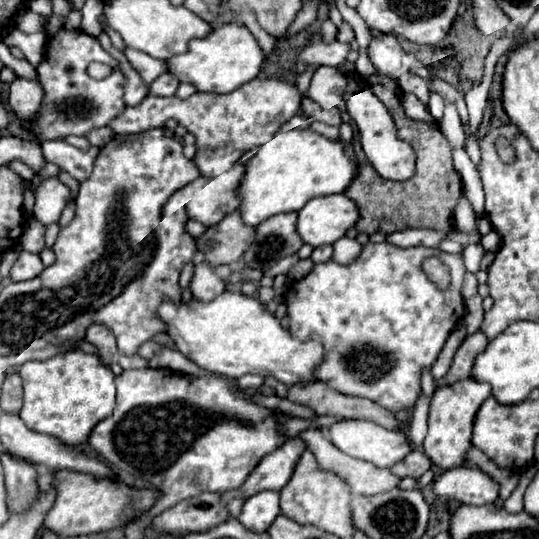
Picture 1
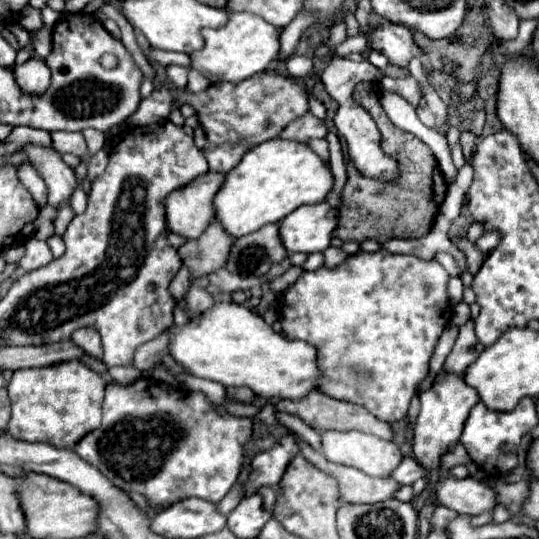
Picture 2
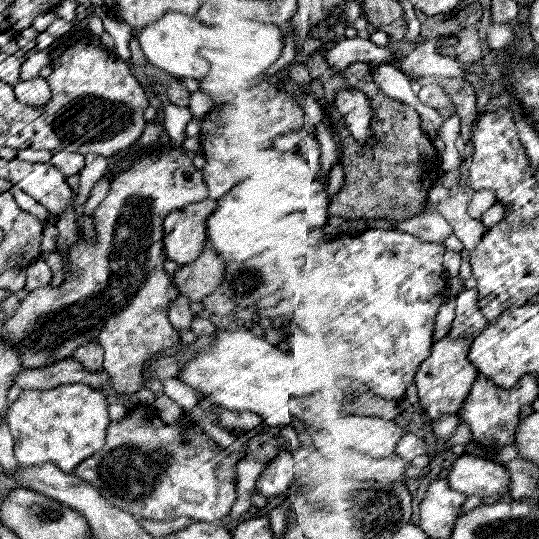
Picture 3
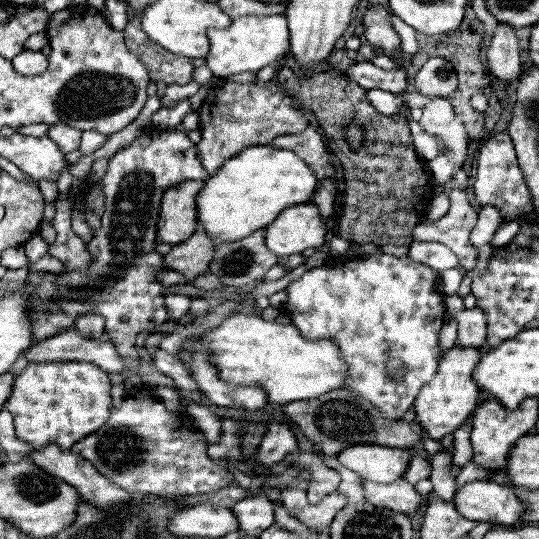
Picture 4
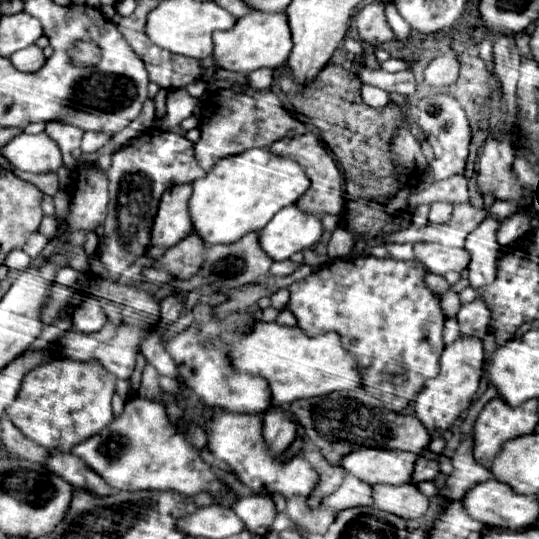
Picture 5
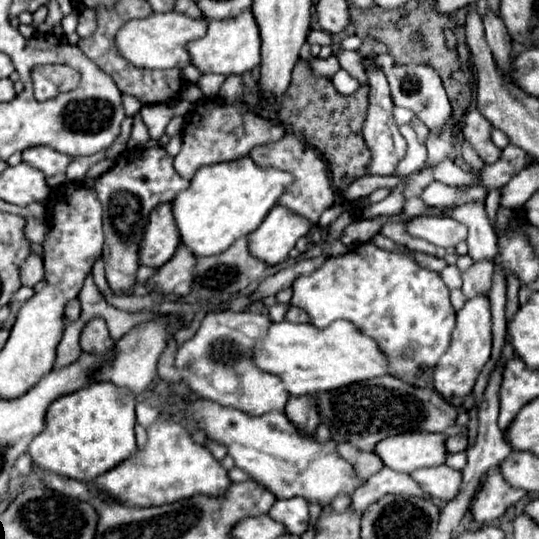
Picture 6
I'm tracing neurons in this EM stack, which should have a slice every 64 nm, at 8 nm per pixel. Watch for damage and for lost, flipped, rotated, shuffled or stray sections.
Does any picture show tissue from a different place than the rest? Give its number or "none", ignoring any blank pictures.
none

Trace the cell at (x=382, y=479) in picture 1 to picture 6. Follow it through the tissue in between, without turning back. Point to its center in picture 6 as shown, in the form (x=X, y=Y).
(x=441, y=482)

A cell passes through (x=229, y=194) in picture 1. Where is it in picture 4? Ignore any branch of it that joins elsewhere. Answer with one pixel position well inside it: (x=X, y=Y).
(x=178, y=220)

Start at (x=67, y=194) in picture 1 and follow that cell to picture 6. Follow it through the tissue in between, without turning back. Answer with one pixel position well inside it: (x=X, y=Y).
(x=23, y=186)

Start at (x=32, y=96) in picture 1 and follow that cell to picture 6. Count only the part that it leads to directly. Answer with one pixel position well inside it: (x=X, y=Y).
(x=0, y=91)

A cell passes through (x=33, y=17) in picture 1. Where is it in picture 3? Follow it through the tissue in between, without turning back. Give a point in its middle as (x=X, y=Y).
(x=26, y=39)

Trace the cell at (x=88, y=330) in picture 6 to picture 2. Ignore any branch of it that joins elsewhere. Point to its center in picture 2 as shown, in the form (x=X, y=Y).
(x=89, y=339)

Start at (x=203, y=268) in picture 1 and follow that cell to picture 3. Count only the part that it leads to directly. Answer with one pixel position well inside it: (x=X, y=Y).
(x=201, y=326)

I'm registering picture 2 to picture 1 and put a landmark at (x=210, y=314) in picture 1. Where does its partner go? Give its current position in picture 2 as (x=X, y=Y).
(x=198, y=322)

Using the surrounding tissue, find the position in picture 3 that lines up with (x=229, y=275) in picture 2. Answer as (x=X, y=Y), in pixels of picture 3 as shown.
(x=231, y=298)

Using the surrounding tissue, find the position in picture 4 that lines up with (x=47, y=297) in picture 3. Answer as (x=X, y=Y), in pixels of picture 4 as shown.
(x=46, y=274)

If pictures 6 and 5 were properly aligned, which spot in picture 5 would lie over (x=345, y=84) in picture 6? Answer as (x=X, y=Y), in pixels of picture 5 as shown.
(x=370, y=96)

